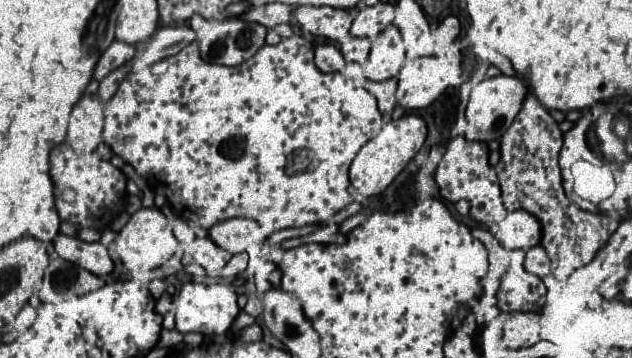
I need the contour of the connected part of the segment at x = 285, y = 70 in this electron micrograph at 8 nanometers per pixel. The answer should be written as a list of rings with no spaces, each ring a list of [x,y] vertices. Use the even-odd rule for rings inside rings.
[[[290,36],[282,38],[276,46],[264,44],[250,60],[238,64],[238,66],[220,66],[220,64],[208,64],[198,56],[198,44],[186,46],[180,54],[170,56],[160,62],[153,64],[146,72],[130,72],[126,80],[120,84],[118,92],[104,104],[104,142],[112,146],[112,150],[122,156],[126,162],[130,162],[138,174],[142,174],[146,180],[156,184],[156,190],[164,194],[170,204],[176,210],[188,210],[194,214],[196,222],[210,230],[214,224],[234,218],[234,216],[244,216],[256,220],[260,226],[270,226],[274,224],[276,230],[280,228],[302,228],[308,224],[318,224],[326,222],[332,218],[334,212],[342,210],[344,206],[352,204],[358,196],[358,190],[350,184],[348,178],[348,168],[358,154],[358,150],[374,138],[382,130],[382,112],[378,112],[378,102],[366,88],[356,86],[356,82],[342,72],[332,72],[324,74],[314,66],[314,48],[312,44],[302,38],[302,36]]]

